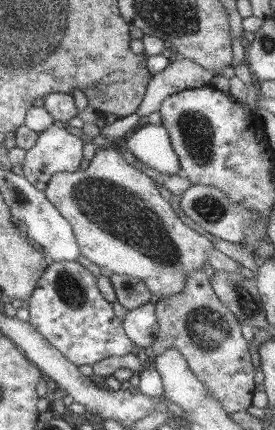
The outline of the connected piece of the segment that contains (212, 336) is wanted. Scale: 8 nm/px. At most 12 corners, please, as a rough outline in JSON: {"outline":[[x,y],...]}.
{"outline":[[208,274],[158,300],[148,353],[176,346],[226,413],[256,390],[249,340]]}

